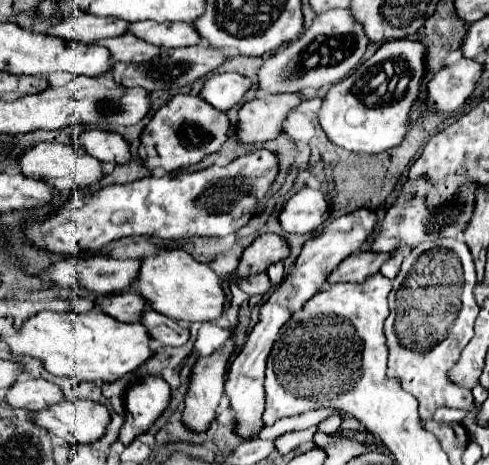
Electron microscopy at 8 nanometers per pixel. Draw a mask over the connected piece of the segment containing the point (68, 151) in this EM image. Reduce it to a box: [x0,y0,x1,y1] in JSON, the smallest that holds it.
[18,142,104,190]

